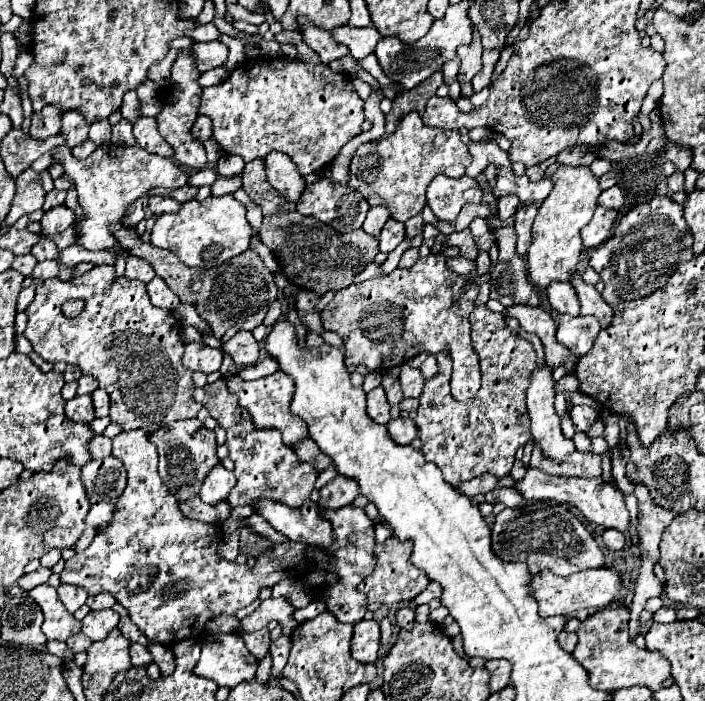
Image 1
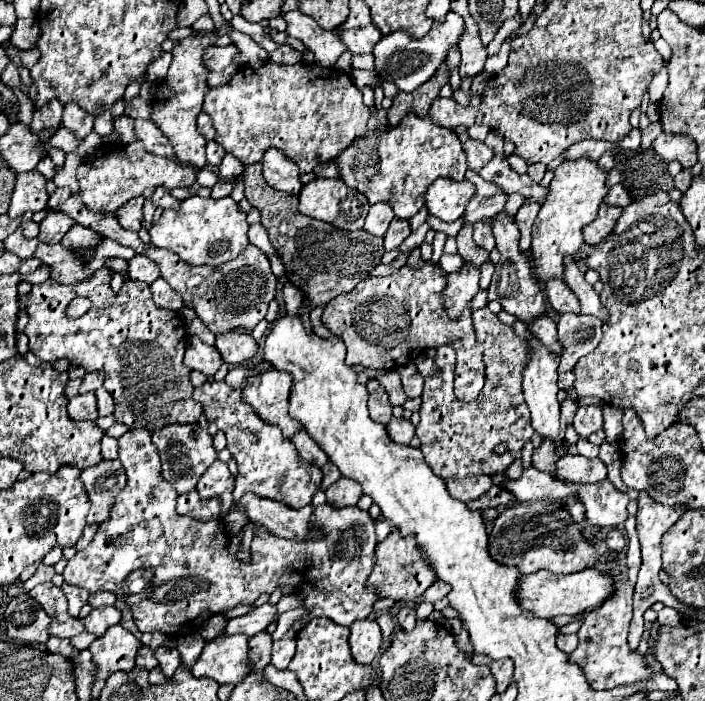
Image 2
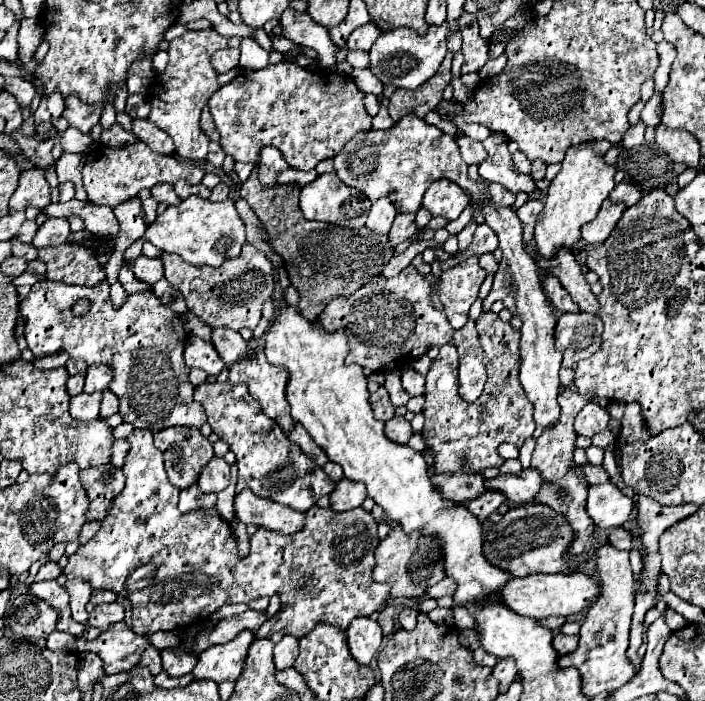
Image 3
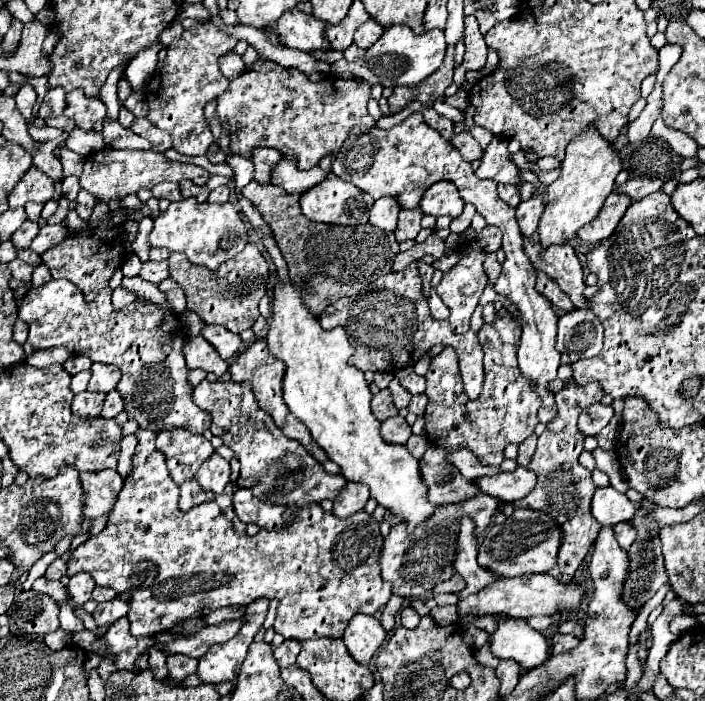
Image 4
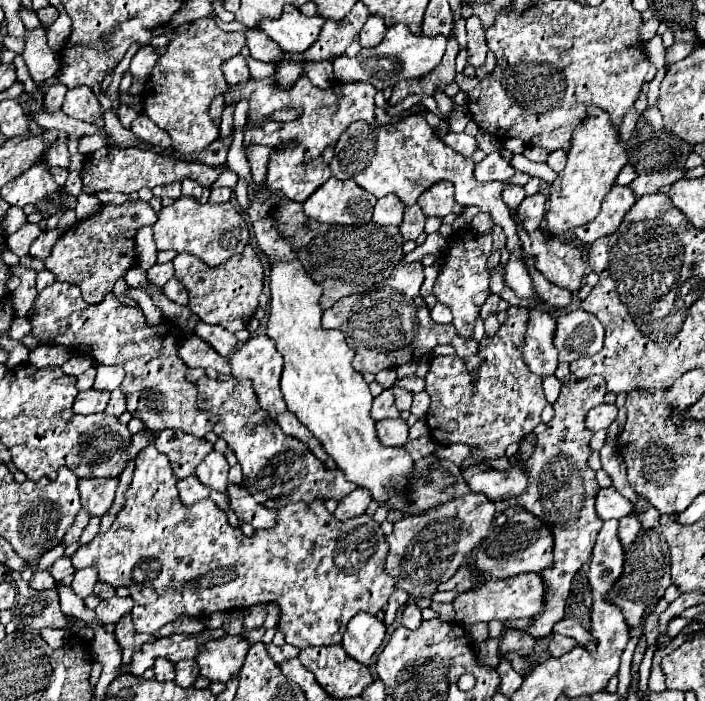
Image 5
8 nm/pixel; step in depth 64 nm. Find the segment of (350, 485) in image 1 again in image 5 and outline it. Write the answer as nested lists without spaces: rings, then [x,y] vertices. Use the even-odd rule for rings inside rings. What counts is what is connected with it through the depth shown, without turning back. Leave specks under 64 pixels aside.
[[[356,488],[354,492],[350,492],[348,496],[344,496],[340,502],[338,502],[338,508],[334,512],[334,516],[338,520],[348,520],[348,518],[354,518],[354,516],[360,516],[364,514],[364,510],[368,508],[372,496],[366,488]]]

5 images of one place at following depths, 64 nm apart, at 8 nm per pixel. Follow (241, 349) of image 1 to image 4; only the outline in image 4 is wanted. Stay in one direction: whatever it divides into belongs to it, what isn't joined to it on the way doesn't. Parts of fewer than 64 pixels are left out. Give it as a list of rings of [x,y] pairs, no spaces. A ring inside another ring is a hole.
[[[204,326],[200,334],[216,348],[216,352],[226,362],[232,362],[236,358],[236,354],[240,352],[240,346],[242,346],[240,336],[232,334],[230,330],[226,330],[222,326]]]

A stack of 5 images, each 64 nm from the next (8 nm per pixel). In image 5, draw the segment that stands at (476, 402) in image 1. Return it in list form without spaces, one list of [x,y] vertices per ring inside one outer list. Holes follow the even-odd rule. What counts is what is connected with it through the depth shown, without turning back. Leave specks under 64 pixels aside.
[[[512,306],[508,310],[508,320],[500,326],[498,334],[494,338],[484,336],[480,342],[482,364],[474,374],[470,374],[466,364],[462,364],[462,358],[456,354],[436,356],[430,362],[426,392],[430,394],[432,404],[426,414],[426,424],[430,436],[440,446],[478,446],[490,458],[500,458],[510,444],[518,444],[536,428],[536,424],[540,424],[540,414],[548,402],[542,392],[542,378],[534,376],[522,360],[526,320],[530,320],[526,308]]]

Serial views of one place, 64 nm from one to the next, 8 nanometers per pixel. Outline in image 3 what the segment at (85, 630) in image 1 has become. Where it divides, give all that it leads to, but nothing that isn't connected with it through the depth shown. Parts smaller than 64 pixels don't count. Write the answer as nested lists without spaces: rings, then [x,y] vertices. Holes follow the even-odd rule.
[[[118,602],[112,604],[98,604],[94,608],[94,612],[90,614],[90,624],[88,626],[96,626],[100,630],[106,630],[110,624],[124,620],[124,606]]]

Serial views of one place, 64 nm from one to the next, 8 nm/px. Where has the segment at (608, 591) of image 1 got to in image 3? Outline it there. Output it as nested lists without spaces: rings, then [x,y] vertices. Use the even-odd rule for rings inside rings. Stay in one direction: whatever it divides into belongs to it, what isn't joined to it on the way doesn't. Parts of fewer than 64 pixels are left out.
[[[534,574],[526,578],[512,578],[500,588],[498,600],[502,600],[512,612],[518,612],[522,616],[540,620],[548,616],[570,616],[580,612],[582,608],[588,608],[590,602],[598,596],[598,582],[590,578],[588,574]]]

